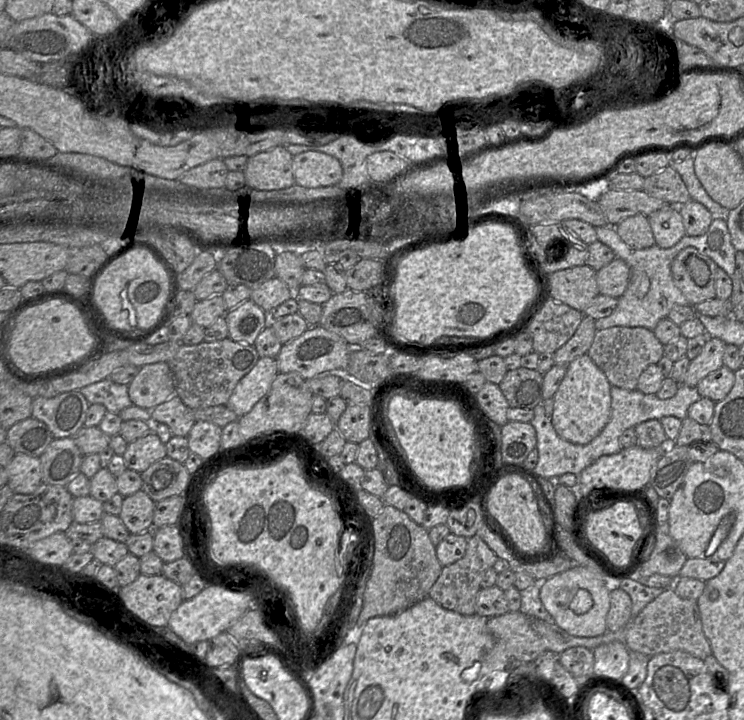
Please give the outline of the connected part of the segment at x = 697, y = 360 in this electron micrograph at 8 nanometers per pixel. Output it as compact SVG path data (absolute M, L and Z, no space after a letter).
M708 337L701 352L690 361L683 384L696 387L704 377L724 366L725 347L726 343L721 339Z

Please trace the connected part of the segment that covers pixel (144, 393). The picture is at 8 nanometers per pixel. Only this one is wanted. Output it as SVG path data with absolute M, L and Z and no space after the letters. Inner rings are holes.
M167 362L147 364L139 368L128 385L132 404L152 410L175 395L174 377Z

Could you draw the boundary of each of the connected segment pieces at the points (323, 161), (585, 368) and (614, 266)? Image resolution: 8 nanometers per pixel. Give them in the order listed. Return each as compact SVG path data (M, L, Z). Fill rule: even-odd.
M305 151L293 156L294 183L304 188L336 185L342 178L339 160L319 151Z
M588 354L575 358L567 366L566 374L554 394L552 425L563 439L575 444L588 444L605 425L611 414L611 384L604 372Z
M618 257L596 272L599 293L617 299L627 289L629 279L630 268Z

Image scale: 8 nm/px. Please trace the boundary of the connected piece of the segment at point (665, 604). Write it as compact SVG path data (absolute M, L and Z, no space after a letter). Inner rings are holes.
M667 588L624 626L623 642L629 651L649 657L677 650L702 660L712 655L711 646L702 629L697 601L681 598L673 588Z

